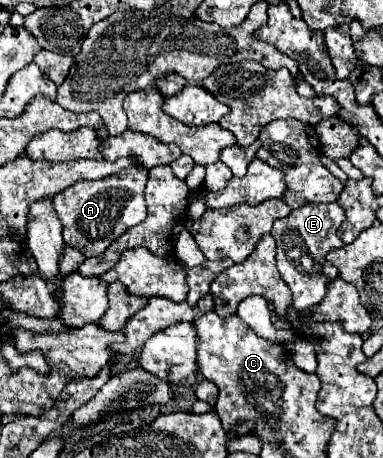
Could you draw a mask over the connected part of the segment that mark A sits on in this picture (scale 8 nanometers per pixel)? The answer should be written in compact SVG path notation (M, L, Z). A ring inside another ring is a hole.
M128 168L120 176L108 176L94 182L76 182L60 192L52 204L56 216L64 226L64 242L70 248L78 248L86 258L100 256L120 234L146 220L144 184L148 178L146 168Z

